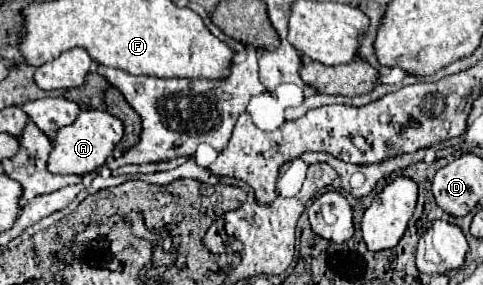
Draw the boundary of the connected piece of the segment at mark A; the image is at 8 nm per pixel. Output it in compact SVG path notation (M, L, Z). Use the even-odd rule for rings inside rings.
M99 109L81 111L73 125L61 127L57 131L57 137L53 139L55 147L49 157L49 171L51 173L75 173L75 175L91 173L113 157L113 149L121 141L121 137L123 137L121 119Z

